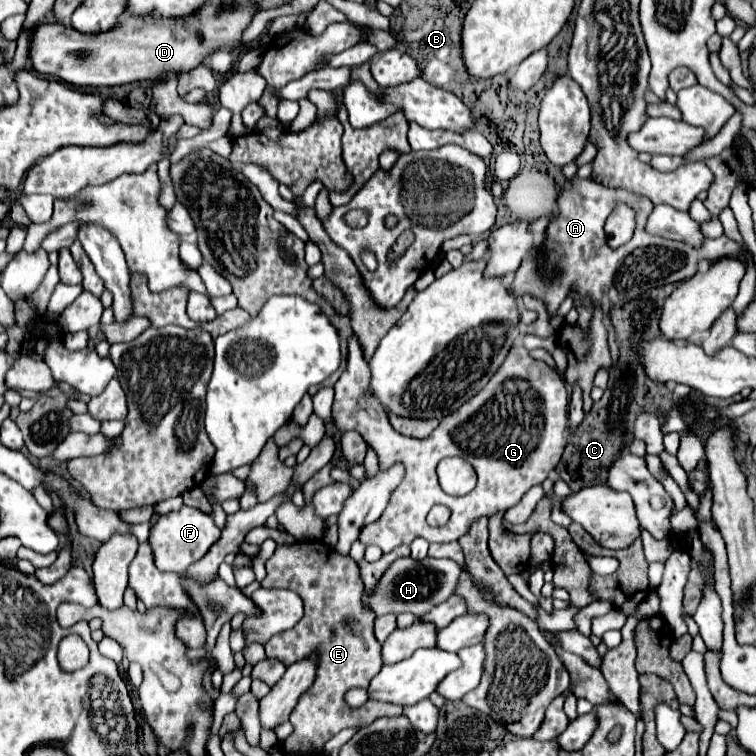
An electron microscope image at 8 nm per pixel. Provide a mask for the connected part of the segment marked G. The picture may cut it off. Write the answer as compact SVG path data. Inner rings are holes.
M350 335L348 365L334 385L334 427L340 433L358 431L366 445L376 451L380 469L392 467L394 463L402 463L406 469L404 481L392 491L380 521L366 525L360 531L360 541L364 545L378 545L384 553L390 553L398 545L410 545L416 537L424 537L428 543L458 541L476 519L492 517L514 507L530 487L540 485L548 473L556 469L564 453L568 421L566 383L556 369L548 367L544 361L532 359L522 343L514 343L488 385L458 411L446 415L426 439L412 439L394 431L384 407L380 407L376 399L370 399L368 383L368 361L364 359L356 335ZM446 455L468 459L476 469L478 485L474 493L450 497L442 491L436 477L436 465ZM434 505L446 505L452 511L450 521L440 529L426 525L426 515Z

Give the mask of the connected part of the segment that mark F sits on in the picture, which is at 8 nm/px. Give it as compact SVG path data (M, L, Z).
M182 507L180 511L172 511L166 515L160 515L156 525L150 529L150 547L152 555L156 559L156 567L160 571L172 571L172 573L184 573L192 563L202 559L206 551L220 539L220 529L214 525L212 517L194 509L194 507Z

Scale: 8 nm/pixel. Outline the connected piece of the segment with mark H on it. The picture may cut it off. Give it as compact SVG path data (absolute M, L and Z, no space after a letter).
M410 557L398 559L384 573L376 591L372 595L366 595L368 605L376 611L376 615L384 615L390 611L398 615L410 611L416 617L420 617L454 593L458 575L460 575L460 565L454 563L452 559L430 559L430 557L426 557L424 561L414 561Z

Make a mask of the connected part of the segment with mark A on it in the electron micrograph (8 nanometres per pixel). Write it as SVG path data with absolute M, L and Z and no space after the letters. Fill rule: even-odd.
M568 179L568 187L560 193L558 209L546 229L542 251L538 251L538 257L530 255L528 259L524 259L508 289L512 291L512 295L516 295L516 299L522 299L522 295L532 295L540 299L552 319L556 317L556 311L570 289L578 291L574 299L576 303L580 303L580 299L588 293L592 295L592 305L600 303L602 295L608 295L612 305L622 305L634 295L642 293L644 287L658 287L690 279L698 269L698 261L702 259L716 261L722 257L738 257L746 253L746 249L738 241L732 241L728 237L704 239L704 247L688 247L686 243L652 237L642 227L653 207L649 199L644 199L642 195L632 195L632 191L604 187L594 179ZM618 203L630 205L636 211L636 229L628 243L612 249L604 239L604 223ZM546 269L558 269L558 275L554 279L546 279Z

